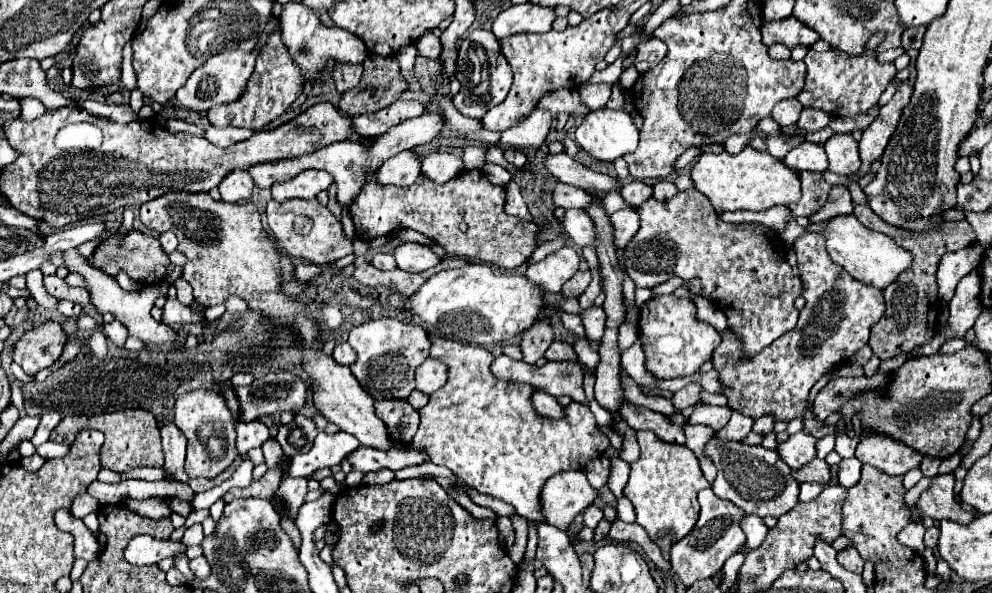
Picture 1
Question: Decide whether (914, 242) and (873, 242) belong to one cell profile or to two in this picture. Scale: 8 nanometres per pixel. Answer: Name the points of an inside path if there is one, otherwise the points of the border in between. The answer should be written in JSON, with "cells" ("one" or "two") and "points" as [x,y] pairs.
{"cells":"two","points":[[864,225],[869,230],[888,235],[889,238],[896,242],[896,245],[903,247],[903,250],[909,251],[909,254],[912,256],[912,262]]}

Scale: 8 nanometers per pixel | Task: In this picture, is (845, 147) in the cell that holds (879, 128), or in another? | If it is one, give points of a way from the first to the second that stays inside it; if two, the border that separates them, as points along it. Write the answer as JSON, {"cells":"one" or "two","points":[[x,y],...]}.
{"cells":"two","points":[[853,179],[857,174],[859,174],[859,170],[862,164],[862,160],[859,154],[859,142]]}

